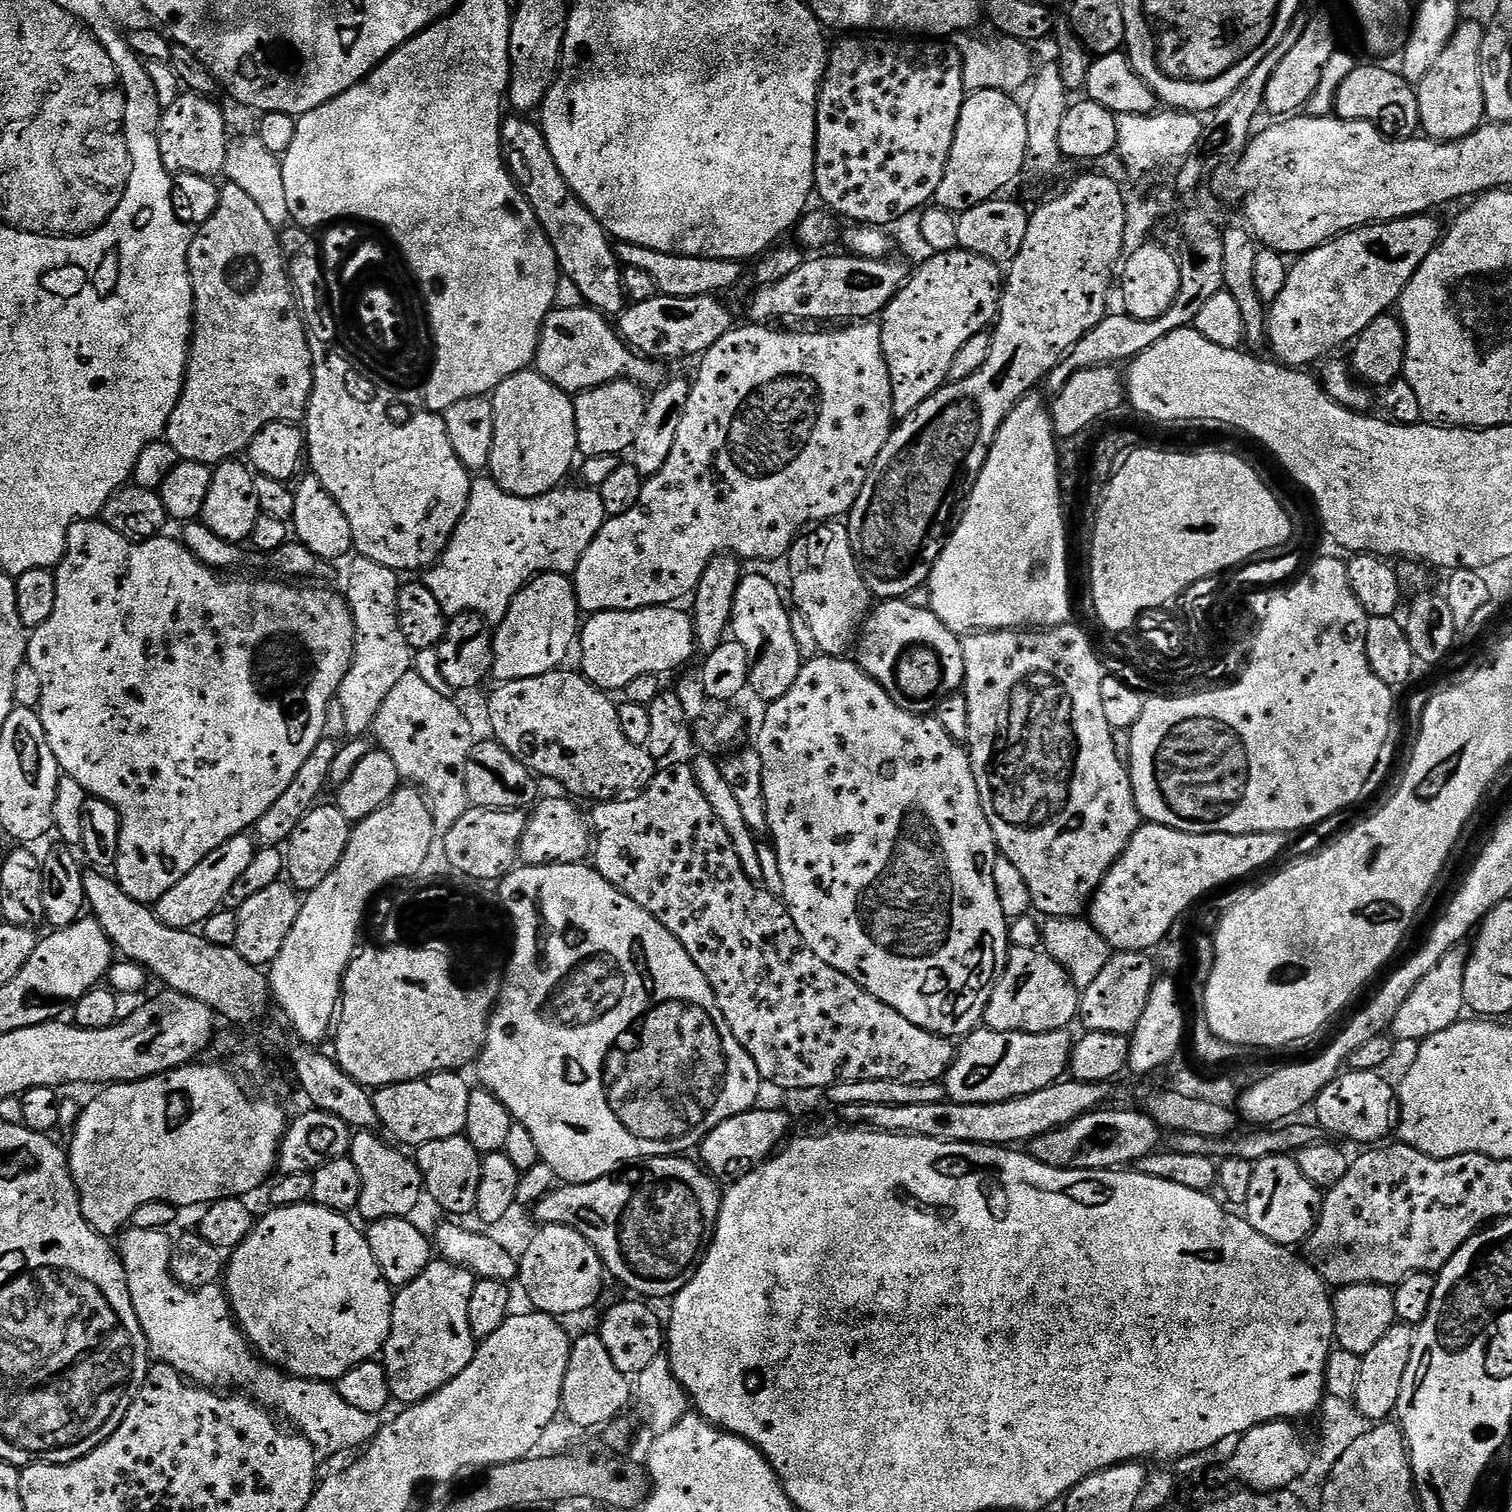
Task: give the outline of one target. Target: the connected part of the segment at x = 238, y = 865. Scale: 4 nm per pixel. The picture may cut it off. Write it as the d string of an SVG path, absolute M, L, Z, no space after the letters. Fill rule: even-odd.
M248 834L235 836L222 842L222 846L218 846L218 850L210 850L210 854L206 854L206 858L202 858L202 862L198 862L198 866L194 866L194 870L190 870L190 874L186 874L186 878L182 878L182 882L177 882L172 889L166 890L166 894L162 894L162 898L157 900L154 905L156 917L171 928L199 929L215 912L219 912L225 907L230 889L234 886L234 882L238 882L238 878L242 878L242 873L248 869L250 861L257 851L257 841Z

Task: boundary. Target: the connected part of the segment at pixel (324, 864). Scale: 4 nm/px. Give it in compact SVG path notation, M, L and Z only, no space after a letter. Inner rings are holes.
M321 803L298 822L298 830L288 839L286 845L286 880L297 892L307 894L312 892L342 862L342 854L346 854L348 839L352 836L350 821L342 814L335 803Z

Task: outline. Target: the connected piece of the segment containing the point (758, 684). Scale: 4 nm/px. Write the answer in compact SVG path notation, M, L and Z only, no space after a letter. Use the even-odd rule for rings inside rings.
M745 575L734 598L730 632L746 650L748 683L751 691L756 691L757 698L763 702L782 698L782 694L794 686L802 667L802 657L792 629L792 612L787 606L775 582L764 576Z

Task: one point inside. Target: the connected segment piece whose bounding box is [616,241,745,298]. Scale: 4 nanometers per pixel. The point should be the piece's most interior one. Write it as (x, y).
(679, 276)

